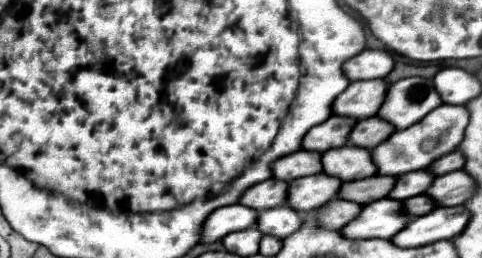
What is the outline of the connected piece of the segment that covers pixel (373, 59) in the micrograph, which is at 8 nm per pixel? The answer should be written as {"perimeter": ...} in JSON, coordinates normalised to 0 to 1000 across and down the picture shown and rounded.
{"perimeter":[[[751,194],[734,225],[718,233],[710,256],[714,295],[726,318],[797,302],[813,264],[817,264],[817,233],[801,194]]]}

